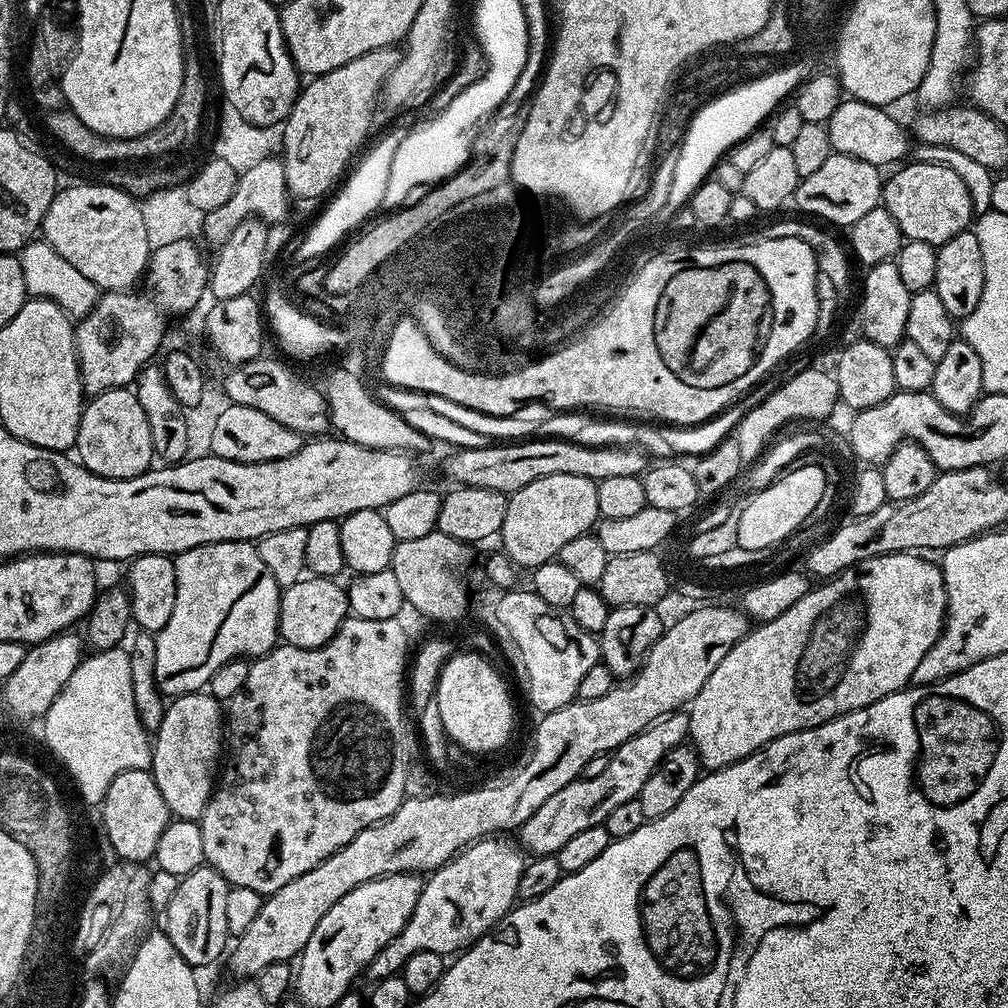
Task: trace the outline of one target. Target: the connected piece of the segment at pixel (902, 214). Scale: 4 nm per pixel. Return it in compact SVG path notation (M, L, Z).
M915 163L900 166L905 168L897 167L897 172L882 184L882 207L894 218L894 222L898 222L901 237L939 246L950 242L950 238L959 232L969 231L974 213L966 182L962 182L954 170L941 164Z

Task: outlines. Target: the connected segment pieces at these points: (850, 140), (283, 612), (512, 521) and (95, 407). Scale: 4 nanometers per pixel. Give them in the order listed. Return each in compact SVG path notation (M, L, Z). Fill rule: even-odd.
M855 98L841 99L840 105L834 110L834 114L830 114L826 125L833 153L862 158L862 162L870 162L877 166L892 163L895 165L903 161L903 156L908 152L910 136L905 129L905 133L900 129L899 122L888 112L891 111Z
M309 575L281 591L278 636L283 643L299 648L317 648L334 638L342 622L350 615L345 585L336 583L340 582L326 576Z
M550 474L550 478L538 478L538 482L530 482L530 486L522 486L522 490L511 493L506 506L506 522L502 522L498 537L499 543L504 543L503 555L525 570L555 561L566 542L574 542L574 538L589 535L593 531L600 516L596 485L597 481L578 478L578 474Z
M131 387L111 388L91 397L85 403L80 414L74 452L79 463L89 472L96 476L105 476L108 480L141 476L153 467L150 422L146 422L146 410L142 410L142 402L138 402Z

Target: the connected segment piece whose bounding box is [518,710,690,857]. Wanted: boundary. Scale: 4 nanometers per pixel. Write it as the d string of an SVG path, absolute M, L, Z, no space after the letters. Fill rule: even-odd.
M681 710L663 716L634 738L622 742L622 746L618 746L616 751L608 756L606 770L602 770L602 774L581 775L562 786L558 794L550 794L550 798L546 798L546 802L542 802L538 810L534 810L532 817L520 825L519 843L529 853L532 851L533 857L554 856L576 834L581 834L590 827L603 825L604 820L610 818L612 811L622 806L622 802L637 799L646 785L646 780L664 763L671 749L683 745L689 739L689 730L690 718L687 711Z

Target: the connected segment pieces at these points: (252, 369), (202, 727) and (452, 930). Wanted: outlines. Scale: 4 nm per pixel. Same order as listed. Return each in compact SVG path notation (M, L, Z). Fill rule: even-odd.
M261 356L233 367L232 373L224 380L224 392L231 403L250 406L250 410L262 410L291 432L300 433L304 438L320 438L330 428L328 398L314 385L308 384L299 374L280 360Z
M207 691L187 692L184 696L175 697L165 707L164 717L161 720L161 726L154 731L154 739L152 740L152 767L150 769L154 782L158 782L158 790L162 790L162 798L166 798L166 806L169 813L178 820L194 820L199 821L200 816L206 810L208 799L212 796L213 791L218 783L218 769L222 764L222 704L208 695Z
M484 837L469 844L454 859L431 873L425 879L422 894L419 895L418 903L414 906L414 914L407 920L403 930L368 963L364 971L365 978L367 977L370 982L375 982L397 975L406 958L422 950L431 950L443 956L455 955L464 951L469 945L476 943L485 933L495 928L511 912L517 901L518 882L521 881L521 874L524 872L526 863L525 853L521 850L519 843L514 840L512 842L508 838L510 837Z

